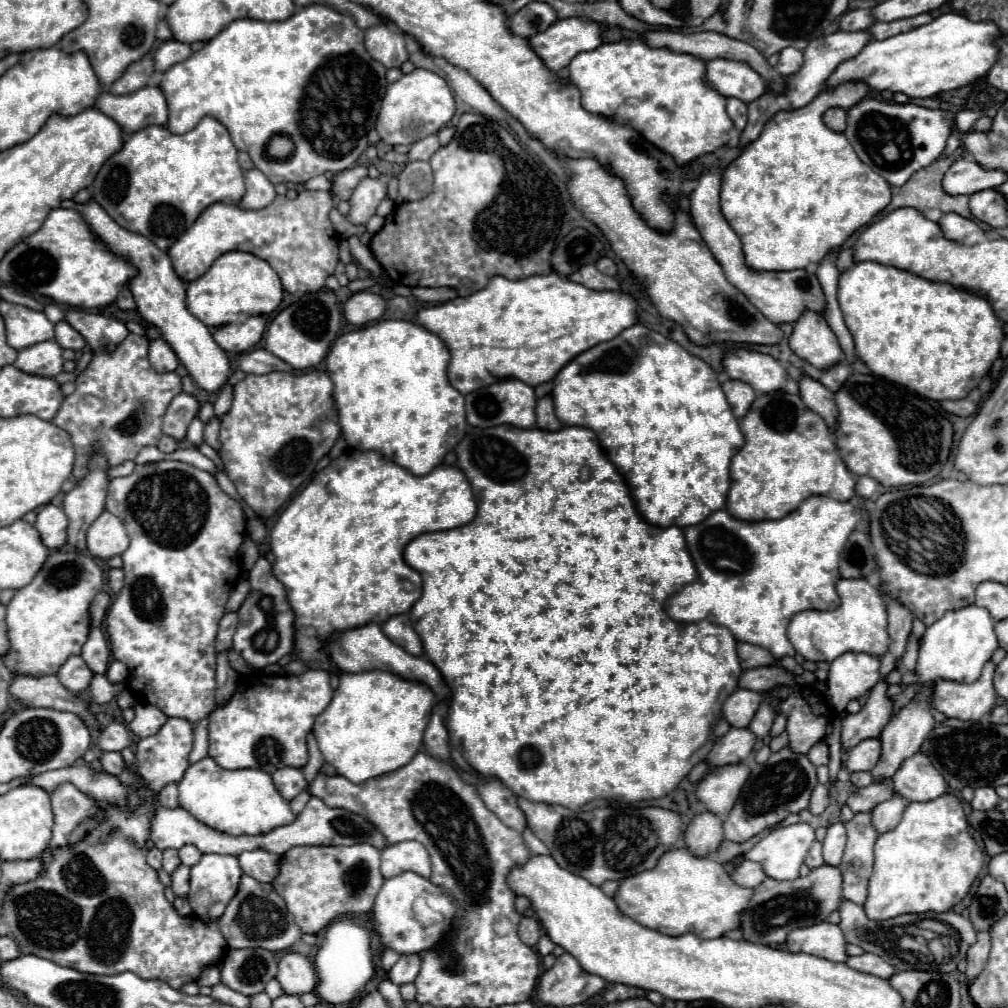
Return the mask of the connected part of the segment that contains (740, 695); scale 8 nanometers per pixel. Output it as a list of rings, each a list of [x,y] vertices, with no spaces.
[[[738,689],[734,691],[722,705],[722,717],[730,723],[730,727],[748,727],[754,713],[762,703],[762,693]]]

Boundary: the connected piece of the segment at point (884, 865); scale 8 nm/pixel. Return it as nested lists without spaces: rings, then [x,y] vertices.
[[[942,795],[926,803],[910,803],[902,815],[902,821],[894,831],[878,837],[874,845],[874,871],[868,881],[868,897],[864,911],[874,921],[886,921],[904,913],[944,913],[958,905],[970,891],[974,879],[982,871],[984,855],[978,843],[968,833],[968,821],[962,803],[956,795]]]

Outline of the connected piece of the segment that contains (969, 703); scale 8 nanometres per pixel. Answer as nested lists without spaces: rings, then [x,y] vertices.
[[[986,663],[980,679],[974,683],[954,683],[936,681],[932,685],[932,707],[946,717],[956,717],[962,721],[980,721],[988,715],[996,703],[996,691],[992,685],[996,665]]]

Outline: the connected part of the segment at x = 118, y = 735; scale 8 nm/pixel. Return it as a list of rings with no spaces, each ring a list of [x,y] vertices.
[[[112,721],[100,735],[98,735],[98,747],[102,751],[122,751],[124,747],[130,745],[130,733],[128,729],[118,723]]]

